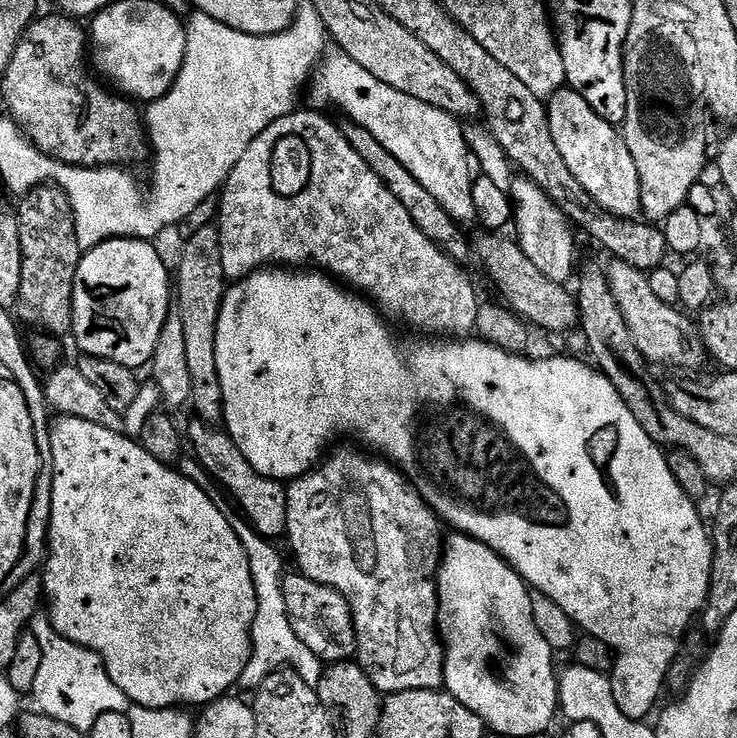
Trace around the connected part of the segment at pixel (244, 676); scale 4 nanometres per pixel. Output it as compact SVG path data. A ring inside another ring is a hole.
M227 503L220 504L220 513L226 518L226 522L230 522L234 534L238 534L250 558L250 574L254 578L254 590L258 602L258 610L252 627L252 656L248 660L248 665L242 670L238 681L239 687L255 690L271 672L283 669L285 666L302 677L305 682L315 686L320 683L322 662L314 653L306 650L302 642L298 642L298 634L294 634L290 626L290 618L286 614L286 598L282 594L286 569L284 569L284 560L276 549L277 545L259 536L256 529L238 511L235 503Z

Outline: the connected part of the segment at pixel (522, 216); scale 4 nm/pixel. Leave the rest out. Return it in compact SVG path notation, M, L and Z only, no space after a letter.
M513 179L510 195L514 205L515 243L519 244L526 258L534 262L534 266L538 266L542 274L546 274L546 278L550 278L555 284L567 285L567 280L572 276L572 267L576 264L576 244L570 232L572 228L568 219L532 180Z

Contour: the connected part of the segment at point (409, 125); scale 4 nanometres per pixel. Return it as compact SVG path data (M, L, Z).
M329 55L312 73L313 94L329 100L349 116L351 123L368 130L457 224L473 223L476 220L472 194L474 168L461 121L434 106L426 106L426 102L418 102L418 98L410 98L410 94L394 90L394 86L386 86L386 82L378 82L370 70L362 70L350 57L335 55Z

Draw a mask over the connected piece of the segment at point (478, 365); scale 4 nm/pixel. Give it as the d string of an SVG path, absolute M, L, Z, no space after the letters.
M261 270L252 273L250 276L245 276L243 280L235 281L225 291L224 301L218 314L216 353L218 354L218 378L222 382L222 398L224 399L224 418L222 424L236 444L236 449L244 455L246 462L250 462L250 466L254 466L254 470L258 474L262 474L271 480L291 482L297 480L305 472L312 471L317 461L329 451L328 443L335 436L357 436L358 439L369 444L373 448L369 448L373 453L382 454L383 459L391 462L403 472L404 476L408 479L408 483L428 503L428 509L431 512L435 512L447 527L449 524L452 530L455 530L459 535L474 538L484 544L491 552L496 552L505 563L511 566L523 578L525 584L554 601L571 618L573 624L576 625L581 633L590 635L596 640L601 640L606 645L609 652L613 655L610 679L612 689L614 690L614 702L618 702L618 710L626 718L643 721L645 719L644 715L655 706L656 699L660 696L660 691L662 693L665 691L670 662L674 662L680 645L685 643L686 637L693 627L692 619L695 616L697 619L701 615L704 603L708 601L708 589L712 587L712 549L714 547L714 540L710 535L709 525L708 528L704 525L704 520L700 517L699 510L696 509L695 504L697 503L693 500L693 497L687 496L682 488L678 486L674 474L670 474L670 466L668 465L665 449L661 448L659 444L654 443L646 434L646 430L642 430L642 426L638 426L638 422L634 418L634 414L630 414L630 406L626 406L622 394L618 394L618 390L612 385L610 378L591 363L588 363L589 365L583 364L582 361L571 360L568 356L552 356L549 360L527 360L529 358L527 355L516 355L507 352L479 338L464 338L459 342L449 342L444 338L428 338L425 339L428 340L425 344L414 345L412 353L408 356L408 360L403 360L400 357L399 350L396 349L395 342L392 341L392 332L388 327L390 327L389 321L363 295L341 286L333 277L321 274L316 270Z

